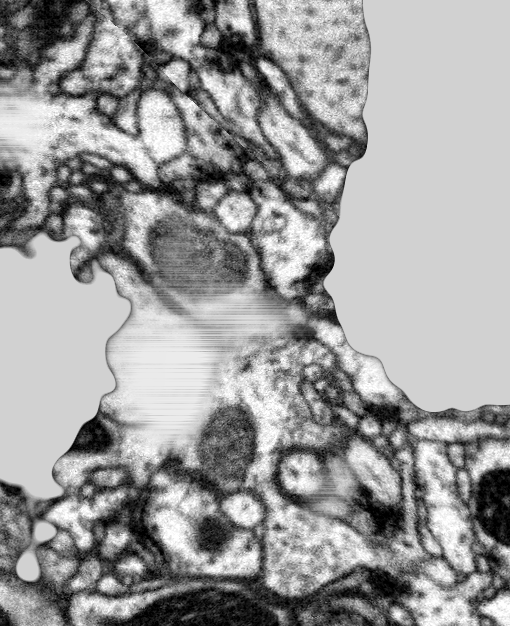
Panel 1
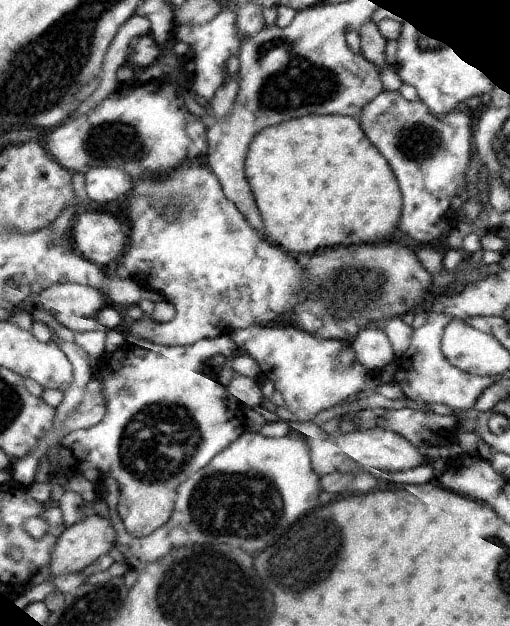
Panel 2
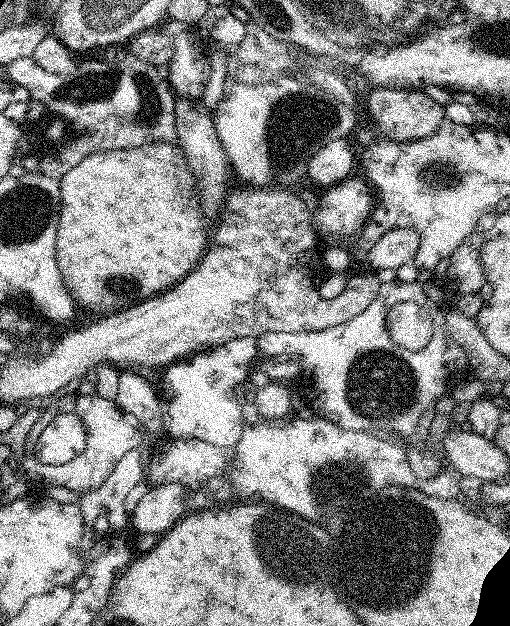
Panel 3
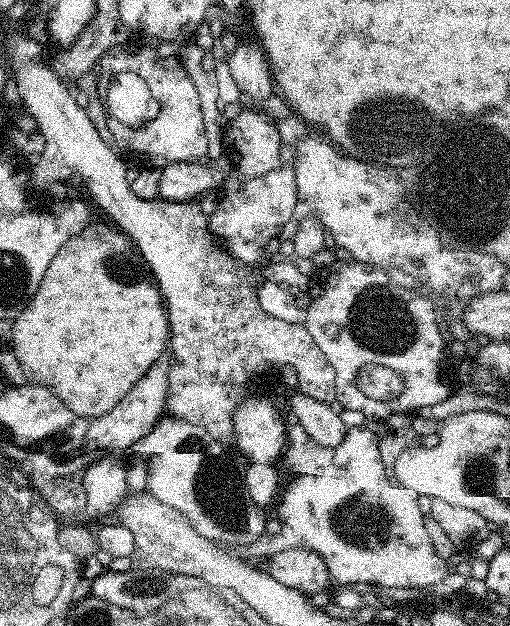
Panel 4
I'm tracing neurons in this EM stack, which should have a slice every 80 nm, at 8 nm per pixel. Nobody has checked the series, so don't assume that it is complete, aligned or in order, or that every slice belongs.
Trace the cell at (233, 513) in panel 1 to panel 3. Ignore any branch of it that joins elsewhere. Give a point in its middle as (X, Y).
(329, 167)

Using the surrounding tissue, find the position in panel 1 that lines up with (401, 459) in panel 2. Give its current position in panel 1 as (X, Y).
(268, 92)

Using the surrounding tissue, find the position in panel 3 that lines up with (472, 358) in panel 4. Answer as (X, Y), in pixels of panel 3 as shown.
(462, 401)

